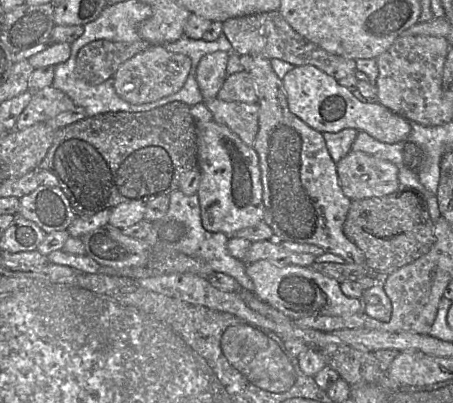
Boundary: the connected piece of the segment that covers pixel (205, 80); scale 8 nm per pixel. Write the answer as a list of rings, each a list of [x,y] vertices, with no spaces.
[[[217,51],[200,59],[196,70],[196,80],[203,96],[203,103],[217,97],[227,77],[229,56],[227,52]]]

